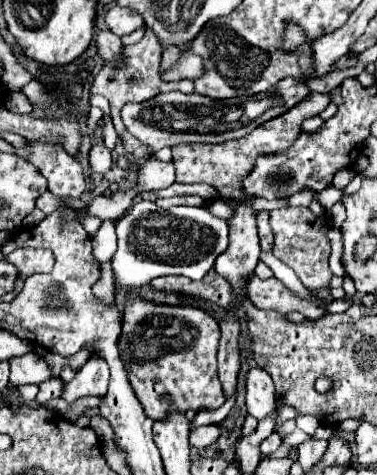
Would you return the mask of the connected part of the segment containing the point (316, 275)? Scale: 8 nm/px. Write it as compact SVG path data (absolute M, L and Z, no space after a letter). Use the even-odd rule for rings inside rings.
M291 206L291 208L271 212L271 228L275 234L273 256L277 256L281 262L293 268L299 280L309 290L329 288L333 274L328 263L331 247L327 247L329 238L325 236L325 218L313 214L309 208Z

